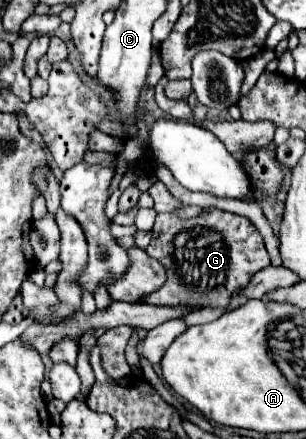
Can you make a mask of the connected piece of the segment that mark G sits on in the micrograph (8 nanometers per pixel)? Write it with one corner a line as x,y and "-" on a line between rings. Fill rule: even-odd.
203,207
197,217
189,219
181,219
175,211
159,213
149,249
145,251
165,267
167,281
141,303
161,307
227,307
257,271
271,265
263,237
255,225
243,215
217,207

